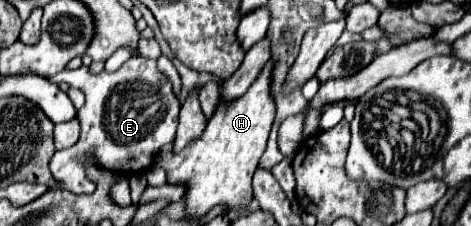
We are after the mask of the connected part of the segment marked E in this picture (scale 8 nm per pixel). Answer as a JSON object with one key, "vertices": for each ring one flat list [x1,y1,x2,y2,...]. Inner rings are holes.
{"vertices":[[136,55,114,73,102,71,98,75,92,75,88,67,80,67,74,71,64,69,46,79,52,83,68,83,70,87,82,89,86,95,86,103,78,115,82,127,78,143,70,149,56,151,50,161,56,189,64,189,74,195,94,193,96,183,90,181,84,171,84,159,90,157,90,153,92,161,102,169,114,173,134,173,138,169,130,167,132,159,144,153,146,159,152,159,166,143,174,141,180,101,172,91,172,83,158,71,154,59],[124,91,128,91,128,95]]}

